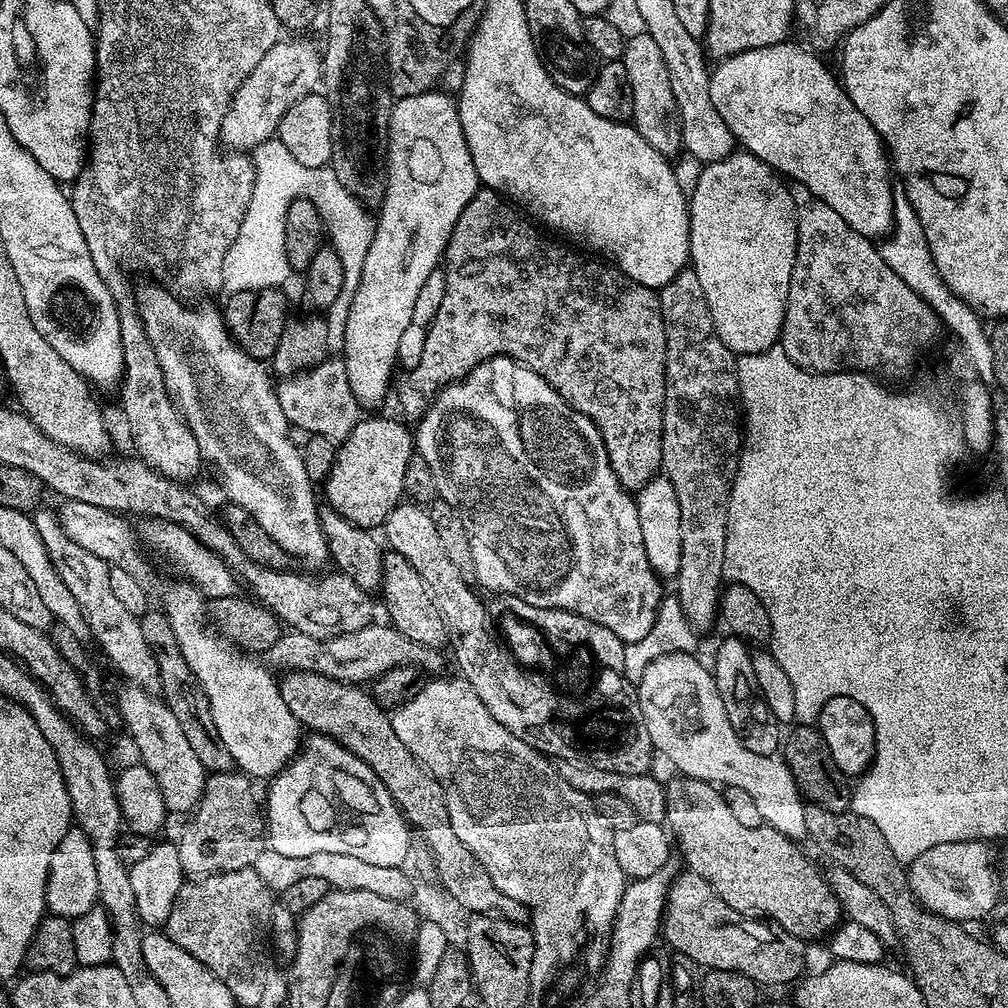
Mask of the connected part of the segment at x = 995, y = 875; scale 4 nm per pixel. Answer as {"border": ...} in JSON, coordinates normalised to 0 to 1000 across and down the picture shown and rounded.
{"border":[[[974,833],[935,835],[900,858],[901,878],[916,901],[939,913],[972,913],[994,892],[990,853],[983,836]]]}

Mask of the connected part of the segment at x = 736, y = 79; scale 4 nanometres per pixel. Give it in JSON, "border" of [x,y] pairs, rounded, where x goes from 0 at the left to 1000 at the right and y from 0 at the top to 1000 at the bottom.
{"border":[[[779,42],[756,46],[750,50],[736,50],[734,54],[721,56],[718,60],[713,61],[705,68],[702,77],[704,81],[704,101],[708,101],[708,109],[712,109],[712,113],[716,115],[716,121],[720,121],[720,125],[726,130],[727,140],[737,150],[745,151],[747,155],[753,157],[758,163],[765,165],[771,172],[777,173],[783,180],[803,187],[809,194],[815,196],[815,200],[819,200],[819,204],[823,204],[823,208],[829,209],[837,217],[839,224],[843,224],[843,228],[851,228],[851,232],[862,236],[870,236],[869,234],[873,234],[872,236],[880,235],[886,227],[885,217],[887,216],[889,199],[887,189],[885,190],[887,175],[883,170],[883,156],[879,150],[878,141],[871,133],[871,129],[867,129],[867,125],[863,125],[863,117],[859,117],[859,113],[855,113],[855,109],[851,109],[851,105],[847,105],[847,101],[843,101],[841,91],[831,78],[830,72],[826,68],[825,72],[810,57],[813,55],[809,51],[803,50],[801,47],[798,47],[799,49],[793,48],[792,45],[786,43]]]}

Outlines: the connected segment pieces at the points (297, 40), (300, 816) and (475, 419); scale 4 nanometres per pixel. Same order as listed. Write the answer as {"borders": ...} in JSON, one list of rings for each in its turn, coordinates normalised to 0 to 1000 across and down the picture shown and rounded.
{"borders":[[[[294,34],[286,38],[290,40],[285,40],[285,38],[275,40],[272,46],[268,46],[268,50],[264,50],[260,62],[252,65],[252,69],[242,78],[240,85],[236,85],[236,89],[230,93],[230,102],[218,122],[218,141],[223,148],[243,152],[254,148],[260,141],[271,138],[277,132],[278,122],[284,109],[288,109],[292,101],[311,94],[318,86],[318,49],[314,45],[313,48],[308,41],[301,40],[302,38],[301,35]]],[[[316,728],[307,729],[301,735],[298,745],[290,751],[290,755],[279,766],[269,771],[267,778],[270,779],[266,782],[266,802],[264,800],[264,837],[276,847],[284,847],[288,851],[304,851],[304,847],[347,847],[351,851],[359,851],[359,855],[371,855],[371,859],[401,861],[404,858],[405,844],[409,841],[410,826],[407,824],[406,815],[402,813],[400,806],[397,805],[396,798],[387,788],[387,784],[383,784],[383,780],[379,780],[375,768],[371,768],[371,764],[367,764],[367,760],[363,760],[363,756],[359,756],[359,752],[355,752],[347,744],[343,744],[343,740],[339,740],[333,734]]],[[[491,353],[479,357],[470,367],[466,367],[449,381],[444,381],[433,390],[433,396],[421,408],[421,413],[411,425],[411,444],[417,453],[427,462],[427,470],[431,470],[431,478],[436,495],[440,496],[447,504],[455,508],[462,530],[466,534],[466,550],[470,550],[470,565],[472,579],[477,584],[485,583],[488,587],[496,587],[500,591],[509,591],[526,601],[535,603],[557,603],[577,609],[577,613],[585,613],[585,617],[593,617],[593,621],[601,621],[601,625],[609,625],[620,640],[640,633],[649,619],[656,599],[656,572],[645,562],[641,554],[641,542],[637,540],[637,522],[633,519],[633,502],[628,489],[615,481],[615,475],[605,462],[605,454],[601,450],[601,442],[597,431],[581,411],[569,407],[555,391],[530,367],[520,361],[513,361],[504,353]]]]}

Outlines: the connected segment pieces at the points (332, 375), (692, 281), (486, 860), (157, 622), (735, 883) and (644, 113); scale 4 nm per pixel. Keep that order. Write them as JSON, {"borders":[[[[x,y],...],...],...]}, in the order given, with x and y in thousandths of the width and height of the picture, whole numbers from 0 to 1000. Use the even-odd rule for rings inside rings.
{"borders":[[[[323,355],[317,361],[304,369],[279,376],[273,382],[280,411],[284,411],[291,426],[299,425],[306,433],[318,433],[330,438],[342,437],[359,415],[357,401],[347,387],[347,375],[343,375],[343,363],[340,356]]],[[[680,264],[668,278],[661,280],[653,293],[661,331],[661,391],[655,462],[658,471],[669,482],[669,490],[673,490],[673,506],[677,506],[677,558],[673,558],[673,569],[669,572],[669,590],[688,623],[697,629],[709,615],[711,618],[716,580],[720,575],[718,551],[722,533],[722,499],[736,443],[731,350],[723,347],[712,335],[700,304],[700,292],[696,292],[692,272],[686,264]]],[[[437,673],[426,674],[421,684],[411,688],[411,692],[407,692],[407,696],[403,696],[388,707],[391,728],[395,728],[399,740],[403,740],[403,744],[407,744],[407,748],[411,748],[411,752],[415,752],[415,756],[419,756],[425,767],[438,780],[446,808],[446,819],[450,819],[450,827],[454,827],[454,832],[462,838],[462,843],[466,843],[466,847],[470,847],[470,851],[478,855],[487,880],[491,884],[493,881],[502,892],[509,893],[512,897],[521,897],[528,904],[526,920],[530,931],[530,950],[526,954],[525,989],[529,993],[556,992],[559,988],[566,986],[567,980],[563,976],[571,976],[575,972],[575,964],[567,956],[583,948],[585,955],[595,958],[600,955],[603,947],[603,938],[607,932],[607,916],[611,913],[611,904],[617,895],[617,887],[621,880],[621,870],[617,859],[613,859],[613,851],[609,851],[609,822],[605,819],[605,815],[601,815],[601,812],[597,812],[597,808],[593,808],[593,804],[587,798],[587,791],[582,790],[577,784],[569,784],[569,780],[565,780],[565,776],[558,772],[555,761],[545,751],[532,742],[522,740],[518,732],[510,732],[510,728],[506,728],[506,724],[502,724],[502,720],[498,720],[498,716],[494,716],[494,712],[490,712],[490,708],[486,708],[482,700],[478,700],[478,692],[470,688],[463,675],[459,673],[433,674]],[[559,968],[563,976],[556,976]]],[[[149,605],[139,612],[141,630],[145,633],[149,645],[153,649],[153,657],[157,659],[157,673],[159,674],[158,689],[165,700],[169,700],[169,705],[173,707],[173,712],[177,712],[185,733],[188,736],[192,749],[198,755],[203,766],[229,766],[232,759],[228,752],[228,744],[220,740],[216,732],[216,724],[212,720],[212,712],[208,708],[208,698],[196,673],[188,665],[185,653],[181,653],[181,645],[177,641],[177,633],[173,633],[173,625],[169,625],[169,617],[162,606]]],[[[670,773],[661,778],[662,824],[669,830],[673,845],[679,848],[682,864],[692,867],[692,871],[700,871],[708,887],[712,887],[724,903],[732,903],[734,909],[742,909],[746,913],[765,915],[777,925],[788,927],[799,935],[805,935],[809,929],[820,930],[834,916],[833,896],[825,885],[824,876],[818,866],[816,869],[790,842],[793,840],[787,834],[761,819],[736,819],[736,815],[728,812],[718,786],[711,779],[701,778],[698,774]]],[[[632,31],[632,36],[624,35],[619,41],[618,62],[621,74],[625,77],[625,89],[629,93],[629,113],[626,122],[653,149],[653,153],[670,157],[676,154],[675,120],[671,114],[671,98],[665,85],[665,69],[661,69],[661,62],[657,62],[657,50],[653,50],[653,42],[644,32]]]]}

